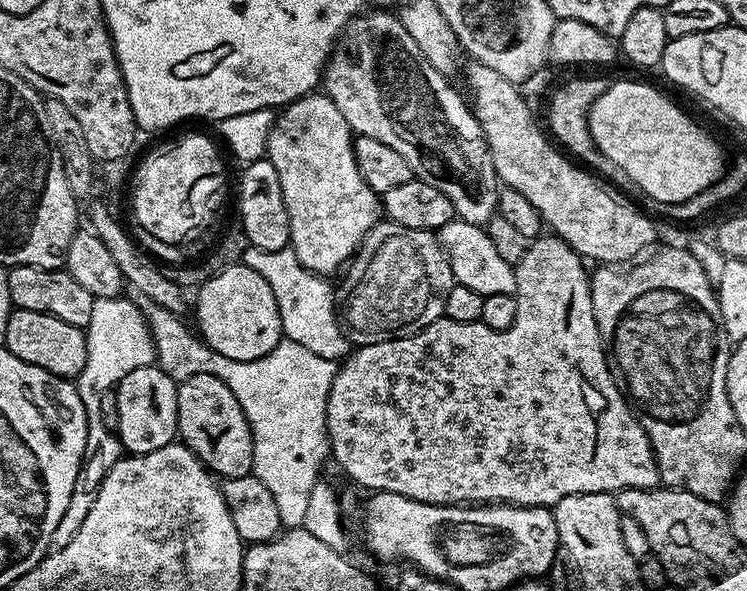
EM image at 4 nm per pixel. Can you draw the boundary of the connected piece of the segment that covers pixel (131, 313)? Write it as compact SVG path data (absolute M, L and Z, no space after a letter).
M123 295L94 302L94 311L90 313L90 322L86 329L88 337L88 357L82 374L74 383L82 398L82 406L88 415L88 433L86 434L86 450L84 461L78 470L78 478L74 478L74 494L70 494L70 506L66 506L66 514L58 521L54 534L50 534L50 549L57 552L66 550L70 538L78 534L78 526L86 522L86 514L90 514L90 506L94 498L98 498L98 490L106 478L106 474L122 459L120 437L115 431L107 429L99 417L102 394L115 389L126 374L139 368L156 364L156 347L148 329L148 319L144 317L141 305L132 300L124 300Z

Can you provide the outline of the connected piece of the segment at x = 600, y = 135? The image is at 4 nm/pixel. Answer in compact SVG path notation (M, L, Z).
M640 80L609 83L602 98L598 98L588 112L588 129L596 143L596 150L610 158L610 162L618 165L629 181L633 180L660 206L694 198L694 194L715 184L726 171L726 160L724 164L724 152L719 142L706 129L699 128L670 97L663 96L654 85L643 84Z

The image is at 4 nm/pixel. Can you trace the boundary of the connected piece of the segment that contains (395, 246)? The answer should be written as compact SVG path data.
M381 222L364 235L362 255L351 268L352 273L348 276L348 297L342 300L342 320L353 345L373 344L409 336L444 316L446 294L450 294L454 281L448 256L440 245L436 232L410 230L406 226Z

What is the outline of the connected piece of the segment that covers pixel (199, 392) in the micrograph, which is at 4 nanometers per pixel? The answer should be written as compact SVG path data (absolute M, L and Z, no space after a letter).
M194 374L179 381L176 390L176 430L179 439L209 472L229 480L252 475L254 462L254 442L252 428L248 424L238 398L214 374Z

